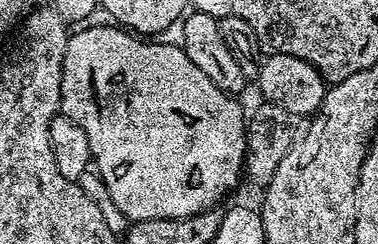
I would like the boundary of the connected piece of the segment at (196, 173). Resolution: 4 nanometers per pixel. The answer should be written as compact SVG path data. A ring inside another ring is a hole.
M87 24L79 33L71 32L66 39L66 50L64 51L64 67L62 68L62 104L60 106L61 116L72 119L72 123L79 125L88 135L88 147L90 148L90 159L93 168L104 179L104 187L108 187L108 195L112 195L112 203L124 211L127 222L147 221L148 219L168 219L169 217L191 217L202 213L205 209L213 209L219 204L218 200L225 195L229 189L238 185L238 173L243 172L246 160L246 141L248 117L242 114L242 105L237 96L225 93L192 59L188 59L185 49L174 45L157 45L157 40L143 39L117 24L94 25Z

